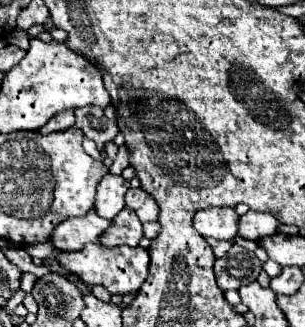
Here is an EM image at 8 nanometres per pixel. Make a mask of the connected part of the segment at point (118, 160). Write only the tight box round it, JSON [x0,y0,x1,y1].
[109,146,130,174]

